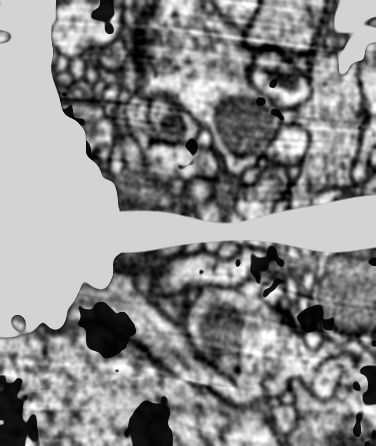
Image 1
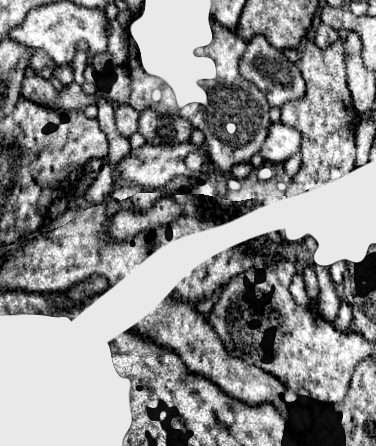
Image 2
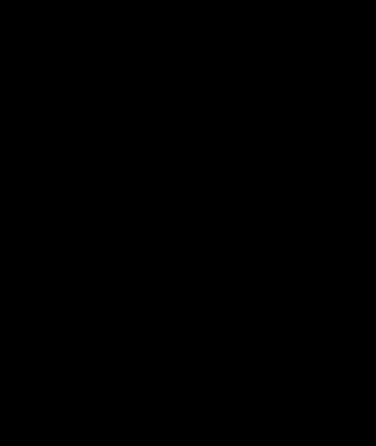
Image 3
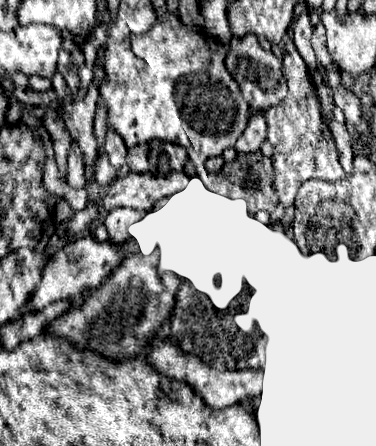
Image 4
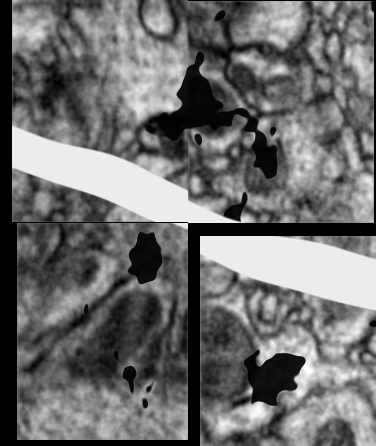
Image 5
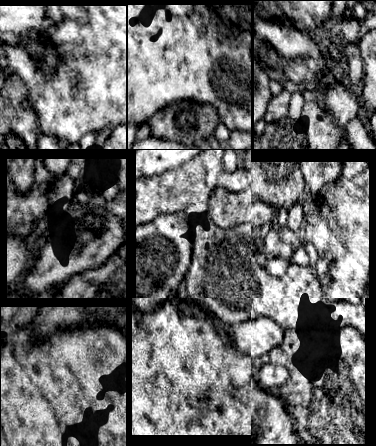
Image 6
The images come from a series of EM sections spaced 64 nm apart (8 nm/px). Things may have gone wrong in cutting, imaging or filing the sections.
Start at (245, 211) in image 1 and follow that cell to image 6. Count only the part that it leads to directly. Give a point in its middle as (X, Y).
(274, 169)

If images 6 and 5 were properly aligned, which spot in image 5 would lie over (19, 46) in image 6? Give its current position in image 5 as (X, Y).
(22, 72)

